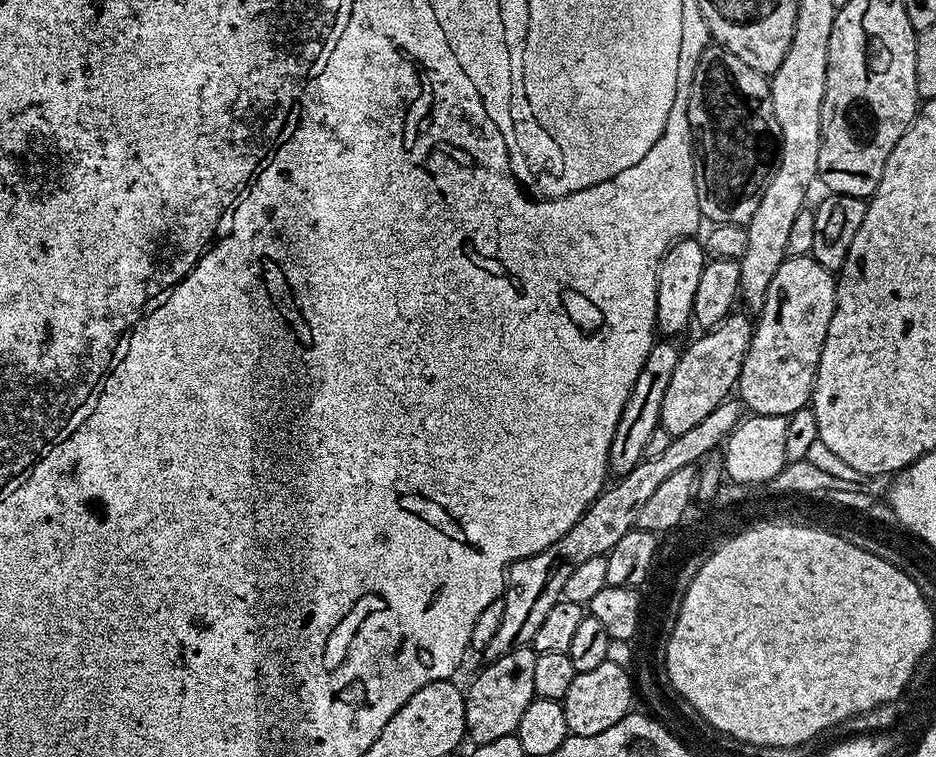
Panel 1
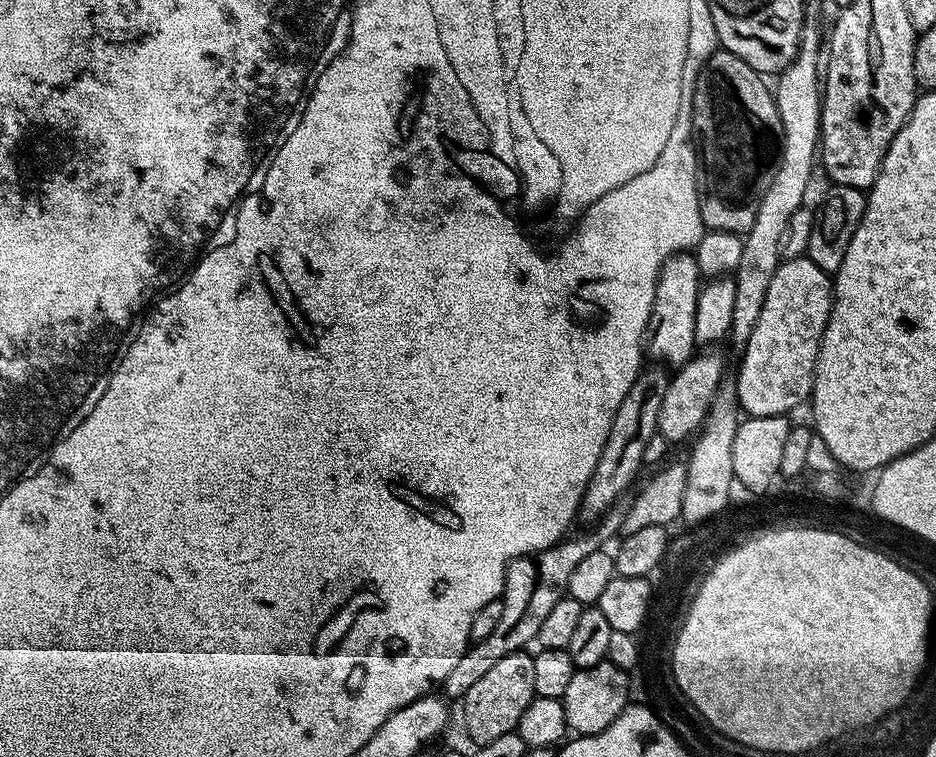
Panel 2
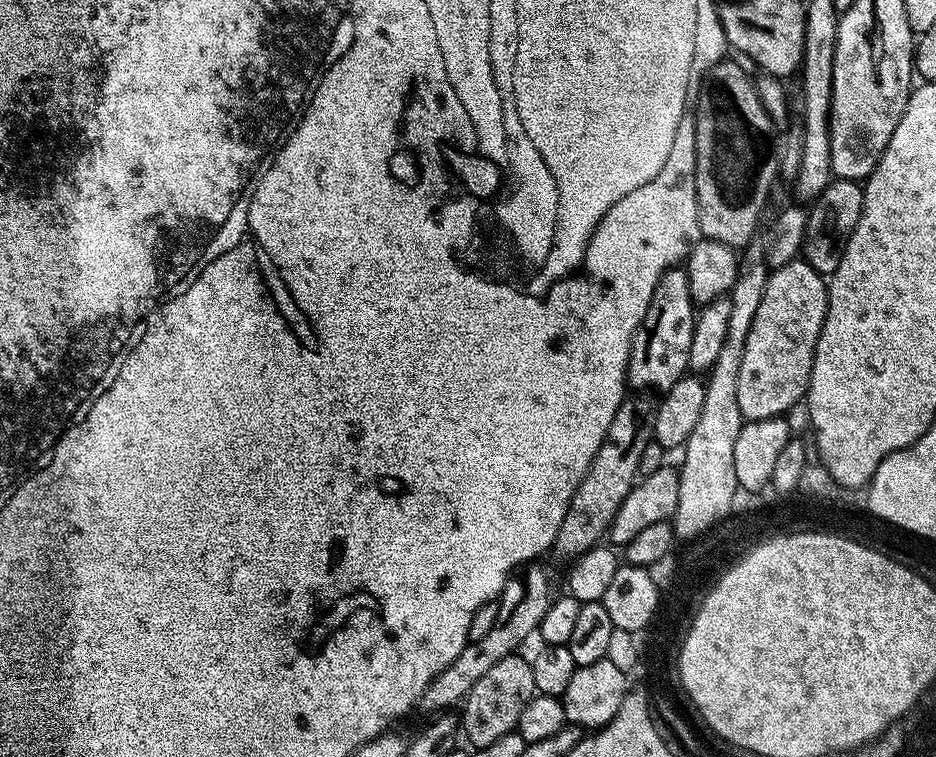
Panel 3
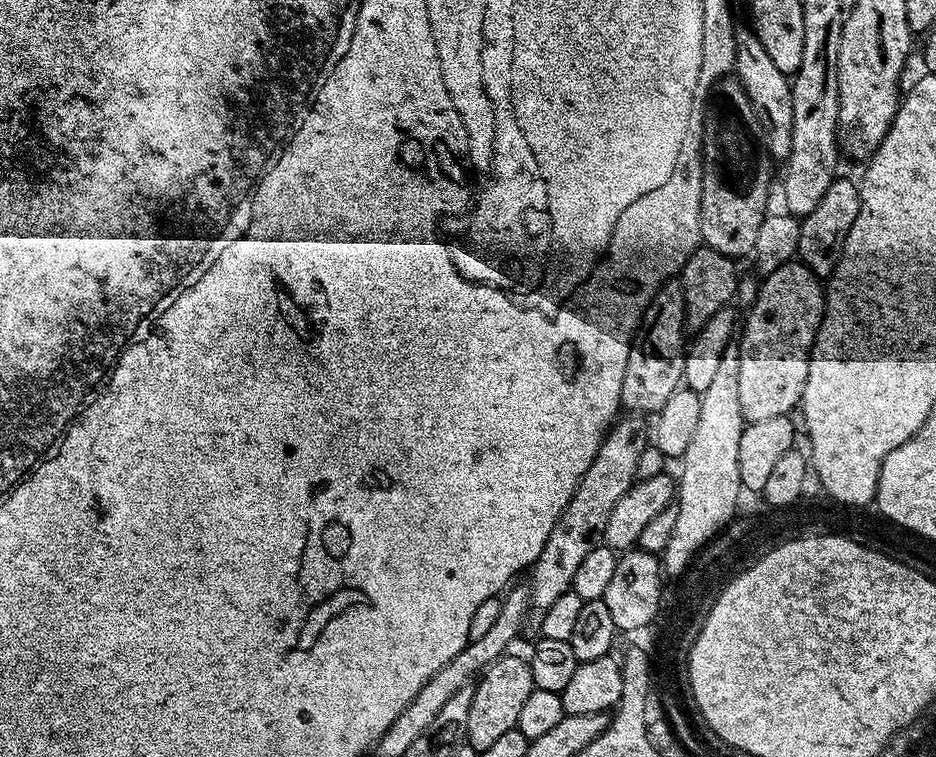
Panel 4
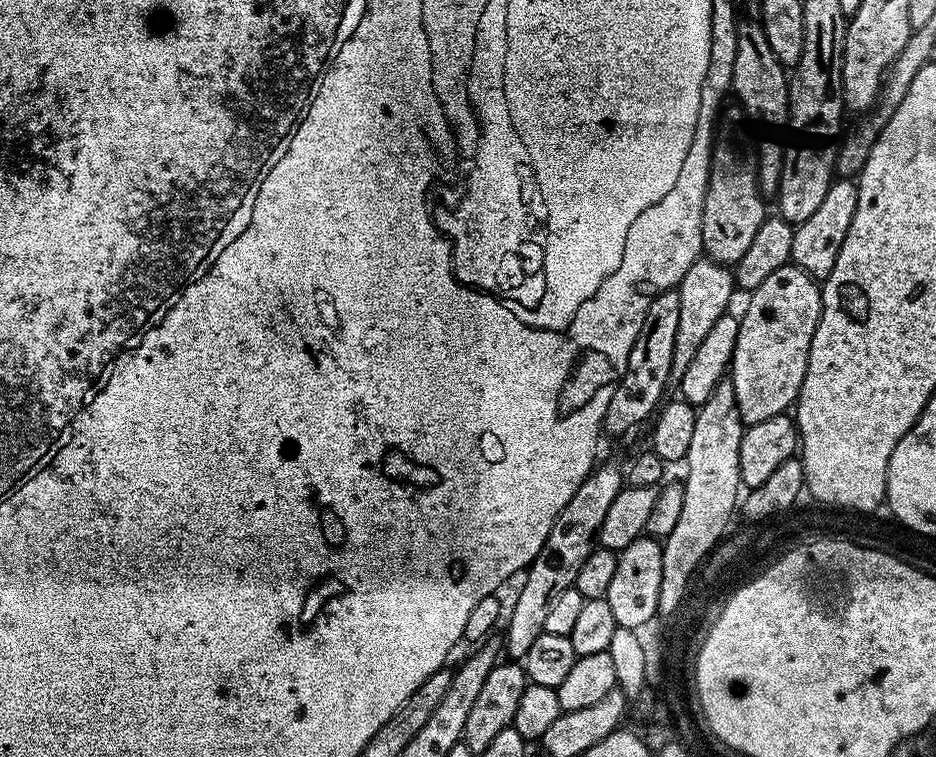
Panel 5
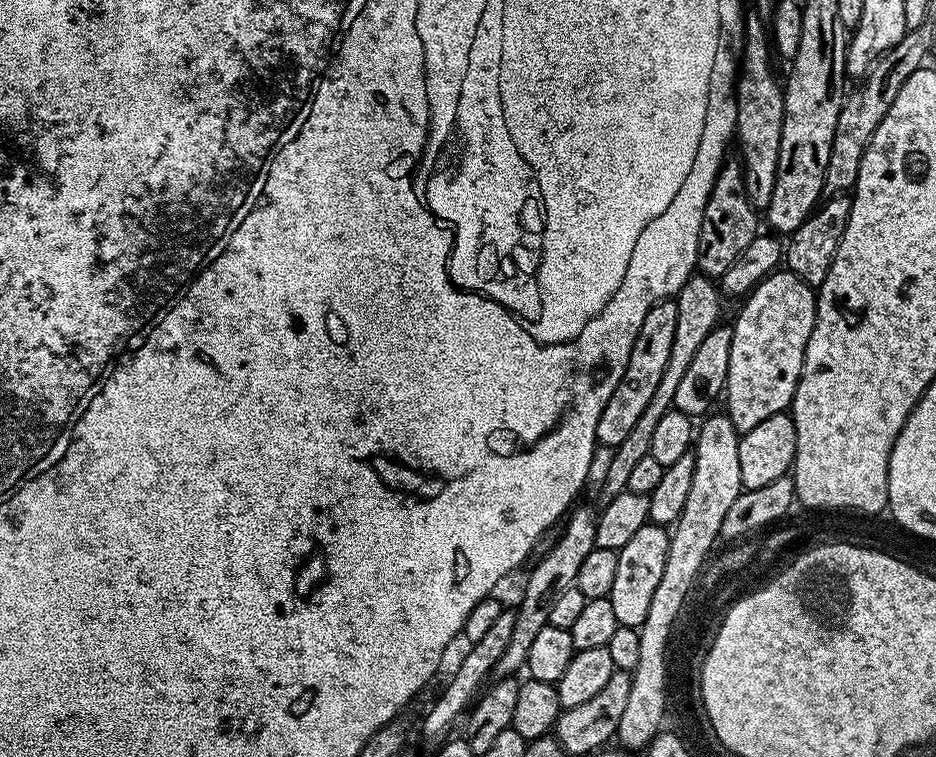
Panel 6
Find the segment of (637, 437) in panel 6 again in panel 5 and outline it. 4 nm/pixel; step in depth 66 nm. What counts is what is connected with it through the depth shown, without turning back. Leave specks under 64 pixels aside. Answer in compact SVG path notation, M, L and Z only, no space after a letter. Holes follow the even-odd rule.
M701 258L692 263L686 274L682 274L680 283L674 290L678 294L678 335L674 338L674 362L670 366L670 381L679 382L709 330L718 323L718 318L729 315L732 292L737 291L736 278L729 265Z

